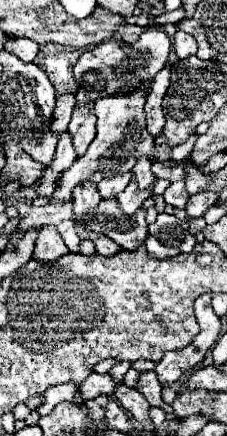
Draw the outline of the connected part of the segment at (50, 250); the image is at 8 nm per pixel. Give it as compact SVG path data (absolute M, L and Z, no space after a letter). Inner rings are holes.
M53 225L41 227L39 235L37 235L37 241L35 241L35 249L33 249L33 259L53 261L53 259L59 259L65 253L69 253L69 249L63 243L59 231Z

